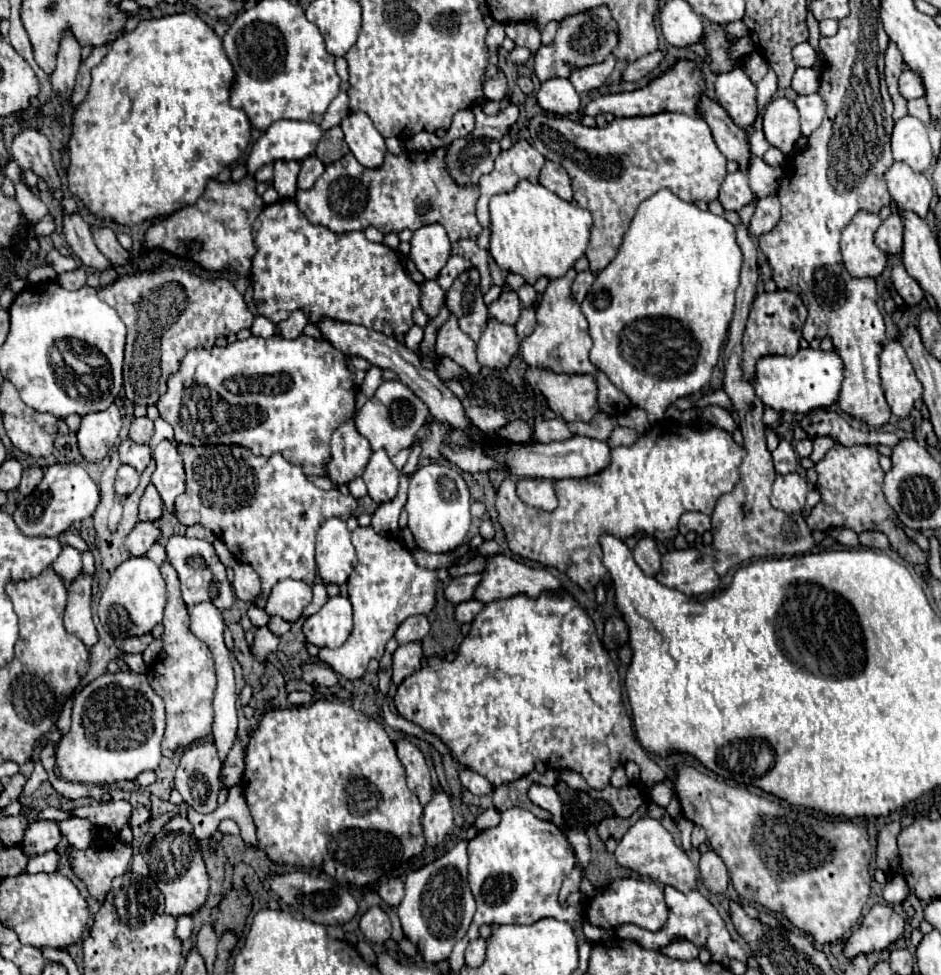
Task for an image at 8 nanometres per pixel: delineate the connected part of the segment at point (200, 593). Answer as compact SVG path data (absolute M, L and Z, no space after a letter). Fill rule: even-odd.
M171 537L167 543L167 559L177 569L181 581L181 595L185 603L213 601L217 609L229 609L233 605L233 591L225 577L225 567L219 561L215 547L209 541L189 539L189 537Z

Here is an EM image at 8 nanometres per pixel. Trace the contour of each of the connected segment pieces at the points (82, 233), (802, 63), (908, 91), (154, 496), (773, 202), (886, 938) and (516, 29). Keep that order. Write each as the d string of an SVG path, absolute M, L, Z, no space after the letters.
M61 209L61 217L63 217L65 241L71 247L73 255L77 255L85 267L95 267L99 271L107 269L111 263L97 249L97 245L91 237L89 225L83 221L83 217L79 213L65 213L63 209Z
M799 43L793 49L793 61L799 67L813 67L815 61L817 61L817 53L815 53L815 49L809 43Z
M909 69L903 71L899 77L899 93L909 101L915 97L923 97L923 83L919 81L919 77Z
M149 485L145 489L145 495L141 497L139 521L157 521L157 519L161 519L161 513L163 513L163 501L161 501L157 489L153 485Z
M767 195L767 197L759 199L757 209L749 221L751 235L761 237L763 233L771 231L779 223L779 217L781 217L781 203L779 203L777 195Z
M873 905L871 911L863 917L861 925L847 939L843 955L847 959L853 959L861 953L881 951L903 935L903 927L903 919L893 911L891 905Z
M519 23L519 25L507 25L505 33L507 33L509 39L515 41L517 47L527 47L533 55L543 45L541 43L541 33L535 29L535 25L523 25L523 23Z

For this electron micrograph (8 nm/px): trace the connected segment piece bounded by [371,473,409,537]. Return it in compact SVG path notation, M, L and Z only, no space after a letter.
M401 473L399 475L399 491L397 491L397 497L391 501L391 503L383 503L377 507L375 515L373 515L373 521L371 521L371 527L383 535L383 537L395 537L397 531L399 531L399 513L407 501L407 487L409 487L409 475L407 473Z

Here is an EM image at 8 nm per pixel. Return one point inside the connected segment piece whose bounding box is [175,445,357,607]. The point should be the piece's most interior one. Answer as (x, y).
(266, 511)

